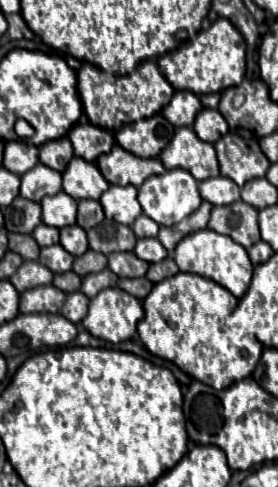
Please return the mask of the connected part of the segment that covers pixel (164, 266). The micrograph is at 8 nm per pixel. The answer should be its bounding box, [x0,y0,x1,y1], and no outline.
[146,258,178,284]

